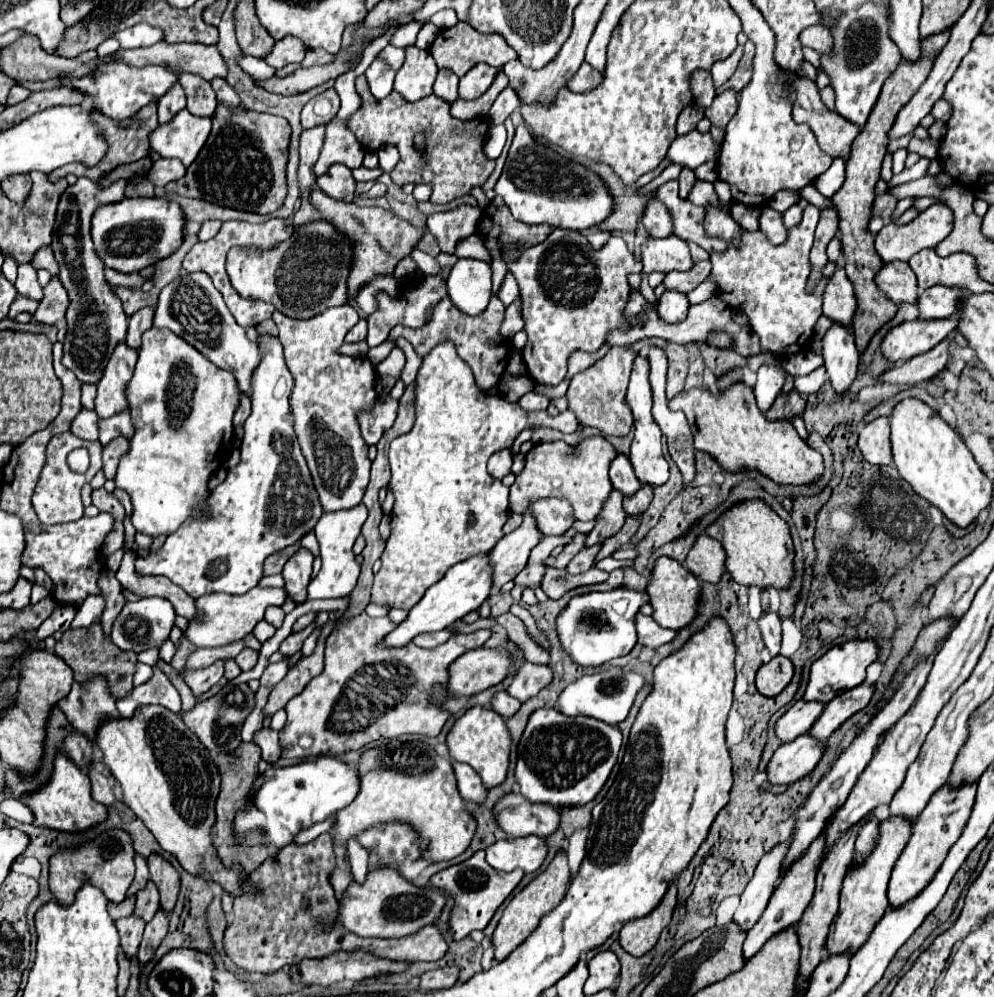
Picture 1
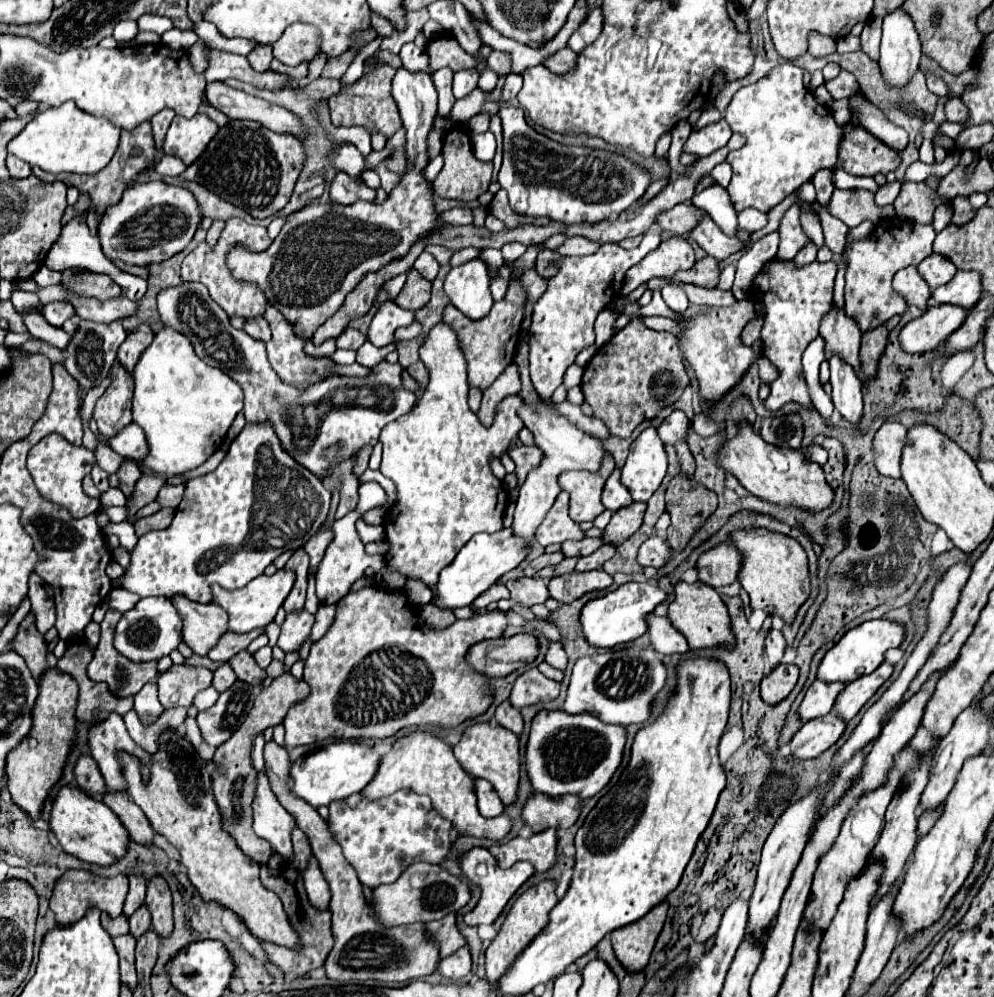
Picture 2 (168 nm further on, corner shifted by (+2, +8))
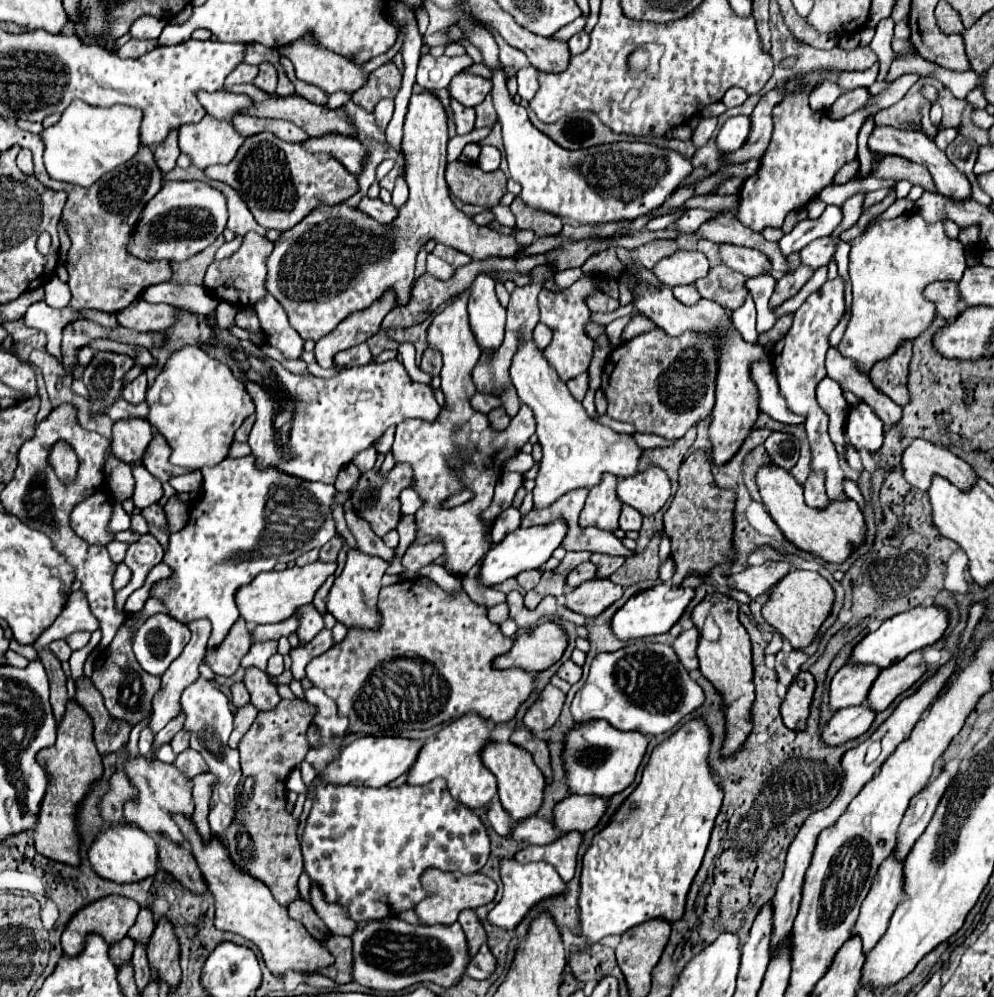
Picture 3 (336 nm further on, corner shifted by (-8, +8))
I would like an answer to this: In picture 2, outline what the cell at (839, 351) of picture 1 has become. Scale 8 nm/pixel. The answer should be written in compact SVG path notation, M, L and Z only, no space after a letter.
M840 355L830 357L830 383L834 407L850 423L856 423L862 413L862 383L856 369L840 359Z

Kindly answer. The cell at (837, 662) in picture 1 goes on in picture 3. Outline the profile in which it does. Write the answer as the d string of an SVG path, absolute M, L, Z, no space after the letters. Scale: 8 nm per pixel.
M940 605L930 607L914 607L908 611L902 611L890 619L886 619L878 631L868 633L862 643L854 647L850 663L874 663L878 667L890 667L892 663L904 659L908 653L924 649L928 645L934 645L942 639L944 631L948 627L948 611Z

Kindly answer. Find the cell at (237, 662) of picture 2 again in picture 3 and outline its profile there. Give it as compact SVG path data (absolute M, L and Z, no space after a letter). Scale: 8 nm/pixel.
M246 669L246 677L244 677L244 685L250 693L250 703L258 709L258 711L270 711L280 703L280 695L278 689L268 681L268 675L260 669Z

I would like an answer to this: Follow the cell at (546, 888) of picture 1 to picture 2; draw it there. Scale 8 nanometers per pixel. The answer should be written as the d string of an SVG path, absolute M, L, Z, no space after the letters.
M544 879L538 885L532 885L514 901L514 905L510 907L510 913L506 915L506 921L502 923L502 929L486 949L486 977L490 981L496 981L496 977L500 977L504 969L508 969L508 965L512 963L512 957L516 957L516 953L520 953L520 949L528 941L532 941L532 935L536 935L548 923L548 913L556 903L558 903L558 897L556 897L554 879Z

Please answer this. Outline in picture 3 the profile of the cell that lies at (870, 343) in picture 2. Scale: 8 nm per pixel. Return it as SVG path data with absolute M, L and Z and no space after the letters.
M902 345L886 365L876 365L874 373L870 373L872 385L888 395L896 405L904 407L910 403L908 395L908 365L912 357L912 345Z

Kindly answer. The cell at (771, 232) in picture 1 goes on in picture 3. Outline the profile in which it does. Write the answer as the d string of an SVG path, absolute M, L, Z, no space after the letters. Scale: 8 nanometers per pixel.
M820 237L818 241L806 245L806 249L800 251L800 257L802 257L802 265L816 271L828 265L834 259L834 253L836 253L836 241L832 237Z

